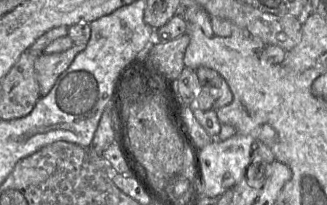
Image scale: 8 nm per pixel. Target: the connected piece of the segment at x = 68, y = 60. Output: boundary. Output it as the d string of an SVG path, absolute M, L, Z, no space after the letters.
M74 44L70 49L55 54L41 54L37 57L34 68L39 84L40 96L47 95L58 77L68 69L74 58L86 48L86 44Z

